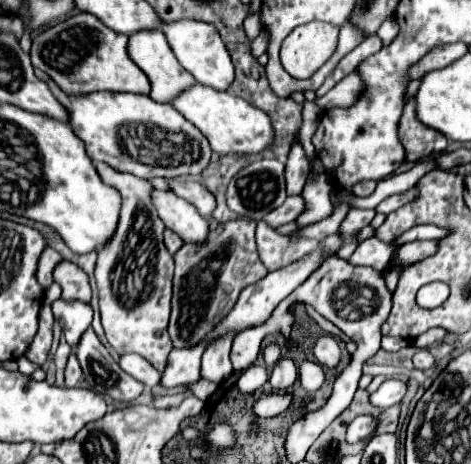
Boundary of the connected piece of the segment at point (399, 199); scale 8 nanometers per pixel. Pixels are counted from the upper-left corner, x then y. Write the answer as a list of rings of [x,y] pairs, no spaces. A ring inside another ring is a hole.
[[[411,188],[411,190],[403,192],[403,194],[393,194],[393,196],[385,198],[385,200],[383,200],[375,210],[377,210],[377,212],[381,212],[381,214],[389,214],[389,212],[393,212],[393,210],[397,210],[397,208],[401,208],[401,206],[405,206],[405,204],[413,202],[415,198],[417,198],[415,188]]]

